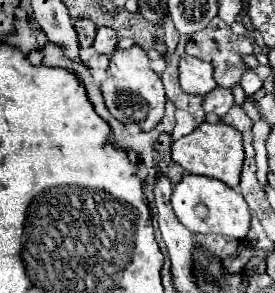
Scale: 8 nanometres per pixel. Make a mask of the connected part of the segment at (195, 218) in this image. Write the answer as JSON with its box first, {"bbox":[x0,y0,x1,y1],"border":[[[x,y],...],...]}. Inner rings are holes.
{"bbox":[172,174,250,240],"border":[[[186,174],[172,192],[172,208],[180,222],[194,234],[222,234],[230,238],[244,240],[250,226],[250,210],[246,200],[214,178],[204,178],[196,174]]]}

